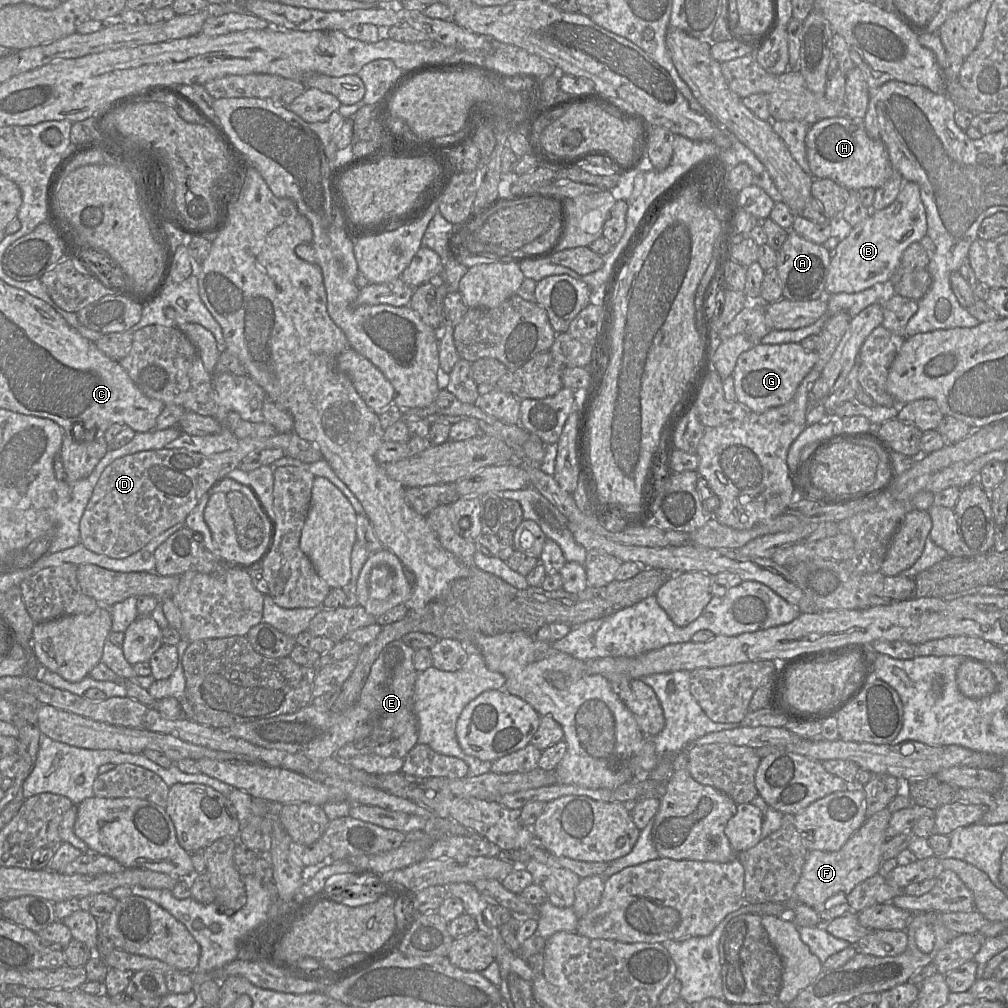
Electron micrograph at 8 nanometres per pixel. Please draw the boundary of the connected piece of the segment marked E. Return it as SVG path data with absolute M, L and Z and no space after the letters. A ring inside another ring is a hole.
M401 640L389 643L371 666L357 704L370 712L370 735L341 747L335 757L341 762L364 754L404 758L418 743L418 721L413 709L414 684L418 675L413 665L414 649Z

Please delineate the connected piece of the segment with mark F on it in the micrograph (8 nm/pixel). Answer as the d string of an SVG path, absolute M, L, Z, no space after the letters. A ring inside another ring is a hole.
M887 807L873 816L867 818L865 823L849 838L843 847L835 852L820 850L808 851L805 863L802 868L799 881L794 888L794 900L805 904L815 910L825 908L825 903L839 893L847 895L858 884L879 873L882 864L881 849L887 841L886 829L891 819L892 813Z

